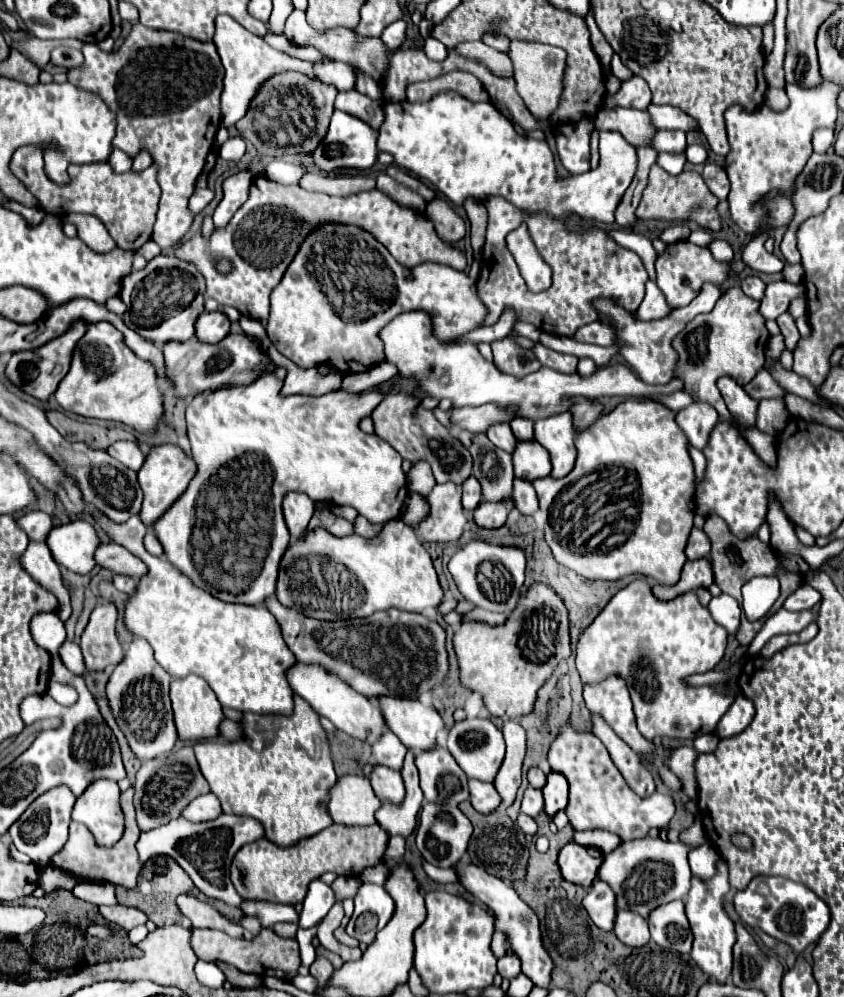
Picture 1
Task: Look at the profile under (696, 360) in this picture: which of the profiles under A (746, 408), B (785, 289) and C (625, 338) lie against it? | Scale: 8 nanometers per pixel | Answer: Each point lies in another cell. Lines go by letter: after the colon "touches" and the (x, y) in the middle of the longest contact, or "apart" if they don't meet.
A: touches (725, 403)
B: touches (760, 312)
C: touches (681, 331)

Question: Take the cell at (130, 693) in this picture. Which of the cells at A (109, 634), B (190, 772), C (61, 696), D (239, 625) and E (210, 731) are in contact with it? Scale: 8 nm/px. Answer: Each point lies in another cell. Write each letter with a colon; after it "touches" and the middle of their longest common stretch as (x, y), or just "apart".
A: touches (119, 661)
B: touches (156, 756)
C: apart
D: touches (153, 655)
E: touches (172, 709)

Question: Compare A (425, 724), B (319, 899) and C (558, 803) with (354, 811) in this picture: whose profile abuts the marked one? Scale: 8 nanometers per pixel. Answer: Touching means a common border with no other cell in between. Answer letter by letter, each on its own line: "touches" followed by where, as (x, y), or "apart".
A: apart
B: apart
C: apart

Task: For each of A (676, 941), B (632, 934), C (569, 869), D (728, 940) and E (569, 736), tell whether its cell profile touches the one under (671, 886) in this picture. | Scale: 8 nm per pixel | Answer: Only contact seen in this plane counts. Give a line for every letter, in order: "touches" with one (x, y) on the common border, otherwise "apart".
A: touches (662, 904)
B: touches (632, 911)
C: touches (599, 866)
D: touches (689, 888)
E: touches (634, 838)

